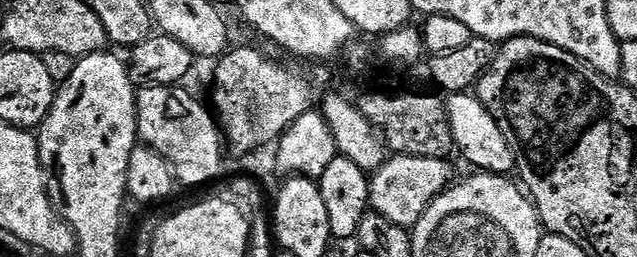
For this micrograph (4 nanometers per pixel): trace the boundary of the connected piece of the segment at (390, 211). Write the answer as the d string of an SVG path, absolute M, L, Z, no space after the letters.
M390 156L369 179L369 205L378 215L386 217L395 225L411 229L419 218L433 205L433 201L456 182L455 167L450 158Z

